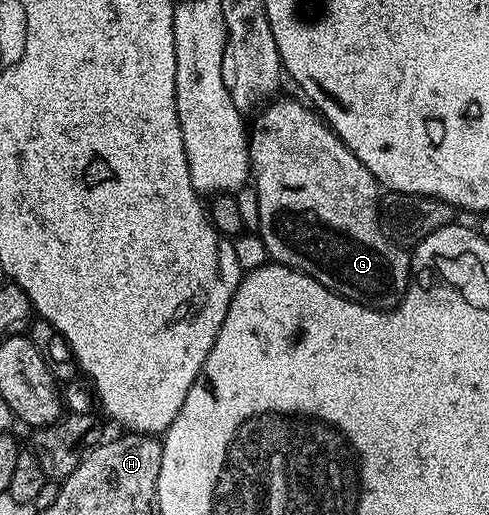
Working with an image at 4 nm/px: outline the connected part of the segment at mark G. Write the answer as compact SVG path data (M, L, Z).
M296 97L297 99L278 98L268 101L254 115L254 117L256 116L255 123L252 126L250 123L249 126L253 189L257 192L257 204L259 205L259 229L257 234L262 238L268 255L278 265L291 266L293 269L302 272L302 274L308 274L310 278L321 283L326 290L331 290L334 294L340 294L341 297L348 298L352 304L372 308L394 308L398 306L399 299L407 291L407 284L411 280L411 259L408 251L403 251L406 249L385 233L385 227L381 221L381 187L379 181L373 176L373 172L369 172L369 168L365 168L365 164L361 164L361 160L357 160L357 156L353 156L351 149L335 135L334 130L319 117L310 105L304 104L298 97Z

